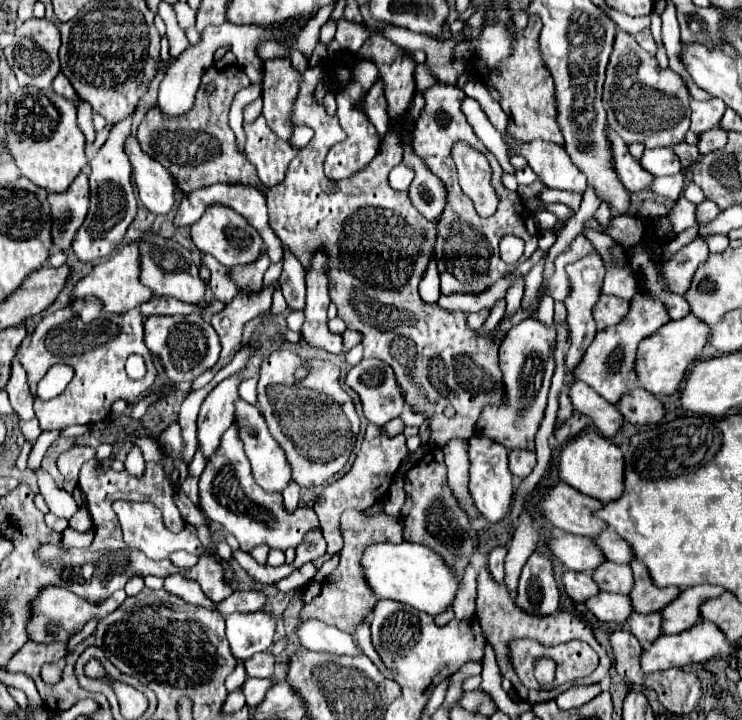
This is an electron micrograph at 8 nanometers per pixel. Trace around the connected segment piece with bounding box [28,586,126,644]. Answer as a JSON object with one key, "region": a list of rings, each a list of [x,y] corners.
{"region":[[[50,586],[46,590],[42,590],[40,598],[36,600],[34,604],[34,616],[32,616],[32,622],[28,624],[28,638],[34,640],[34,642],[54,642],[54,640],[68,640],[70,636],[74,636],[76,632],[82,630],[82,626],[92,618],[96,616],[98,620],[104,618],[106,614],[114,612],[126,598],[126,592],[124,590],[118,590],[114,592],[104,604],[96,606],[96,604],[88,604],[84,598],[78,598],[76,594],[64,590],[64,588],[56,588],[56,586]]]}

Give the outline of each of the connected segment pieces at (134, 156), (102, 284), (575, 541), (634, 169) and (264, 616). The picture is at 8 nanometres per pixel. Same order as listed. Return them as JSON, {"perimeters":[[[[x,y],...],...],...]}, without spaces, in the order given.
{"perimeters":[[[[132,134],[130,138],[126,138],[124,150],[132,164],[132,182],[138,190],[138,198],[142,200],[142,204],[154,214],[168,214],[174,206],[176,192],[170,172],[160,162],[144,154]]],[[[130,242],[124,244],[114,256],[110,256],[108,260],[100,262],[94,266],[94,270],[84,276],[74,288],[72,288],[72,300],[78,298],[86,298],[86,296],[96,296],[102,302],[102,310],[110,312],[110,314],[124,314],[132,308],[138,308],[142,302],[148,302],[152,298],[152,292],[140,284],[138,276],[140,276],[140,264],[138,264],[138,242]]],[[[554,532],[548,540],[548,552],[568,570],[576,572],[592,572],[604,562],[602,552],[590,538],[568,532]]],[[[606,126],[606,138],[610,142],[610,150],[614,154],[614,170],[618,170],[618,178],[620,182],[626,186],[626,190],[630,192],[640,192],[640,190],[648,190],[654,176],[648,174],[638,160],[634,160],[628,152],[628,146],[622,142],[622,138],[618,138],[618,134],[614,134],[614,130],[610,130]]],[[[266,610],[226,616],[226,638],[230,642],[230,652],[238,662],[246,662],[252,654],[268,650],[272,646],[274,630],[276,622]]]]}

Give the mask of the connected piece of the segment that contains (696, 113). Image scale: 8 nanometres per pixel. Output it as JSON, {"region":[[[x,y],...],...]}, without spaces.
{"region":[[[712,98],[706,102],[692,100],[690,106],[692,106],[692,124],[690,124],[690,130],[686,134],[686,142],[698,144],[702,132],[718,126],[718,122],[722,120],[722,114],[726,110],[726,104],[718,98]]]}

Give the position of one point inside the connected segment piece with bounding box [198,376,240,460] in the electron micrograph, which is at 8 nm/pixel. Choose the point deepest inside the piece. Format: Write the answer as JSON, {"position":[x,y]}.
{"position":[216,414]}

